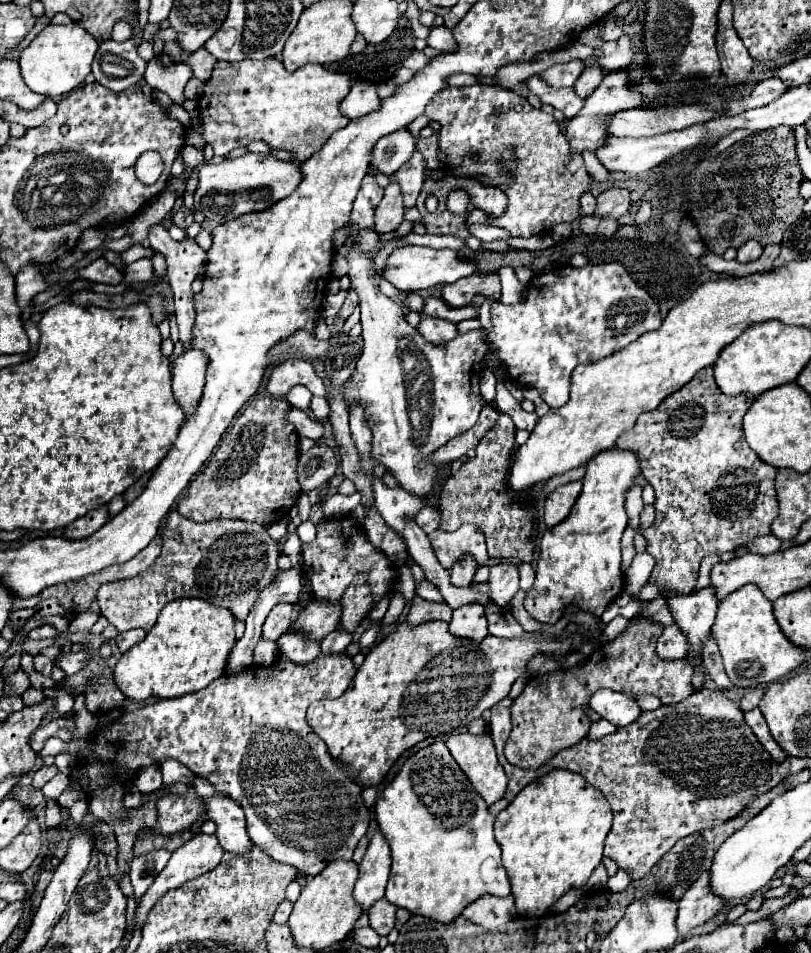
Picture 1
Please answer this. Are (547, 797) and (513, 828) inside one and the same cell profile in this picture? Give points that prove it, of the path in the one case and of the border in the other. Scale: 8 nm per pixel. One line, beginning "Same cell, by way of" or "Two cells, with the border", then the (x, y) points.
Same cell, by way of (532, 810)

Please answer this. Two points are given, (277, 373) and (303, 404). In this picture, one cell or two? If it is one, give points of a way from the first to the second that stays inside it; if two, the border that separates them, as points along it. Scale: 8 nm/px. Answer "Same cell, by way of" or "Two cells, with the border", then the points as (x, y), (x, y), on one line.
Two cells, with the border (285, 397), (288, 395), (288, 392), (293, 387), (299, 386), (306, 387), (313, 394), (313, 396)

